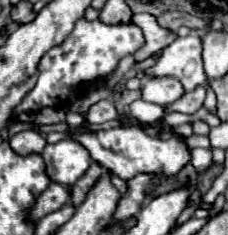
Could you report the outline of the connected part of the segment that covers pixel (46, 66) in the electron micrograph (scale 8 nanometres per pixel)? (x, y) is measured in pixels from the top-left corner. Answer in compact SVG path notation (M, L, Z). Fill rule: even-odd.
M80 19L74 25L74 31L70 33L70 37L60 45L50 49L40 65L40 77L36 87L30 91L30 95L18 105L16 115L22 111L40 111L42 107L66 107L68 105L68 93L72 89L84 89L86 85L90 85L92 81L108 75L118 61L128 55L134 53L138 47L144 45L144 35L142 29L136 27L134 23L126 23L126 25L104 25L98 19L96 21L86 21Z

